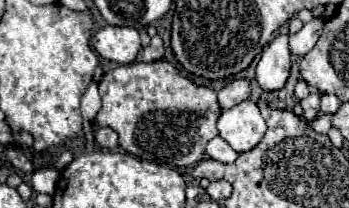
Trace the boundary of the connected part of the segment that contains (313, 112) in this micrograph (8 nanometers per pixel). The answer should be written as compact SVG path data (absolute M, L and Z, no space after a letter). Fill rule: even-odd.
M316 91L310 93L310 97L302 99L300 105L302 105L302 109L304 109L304 117L306 117L308 121L312 121L312 119L318 115L318 111L320 111L320 93L316 93Z

